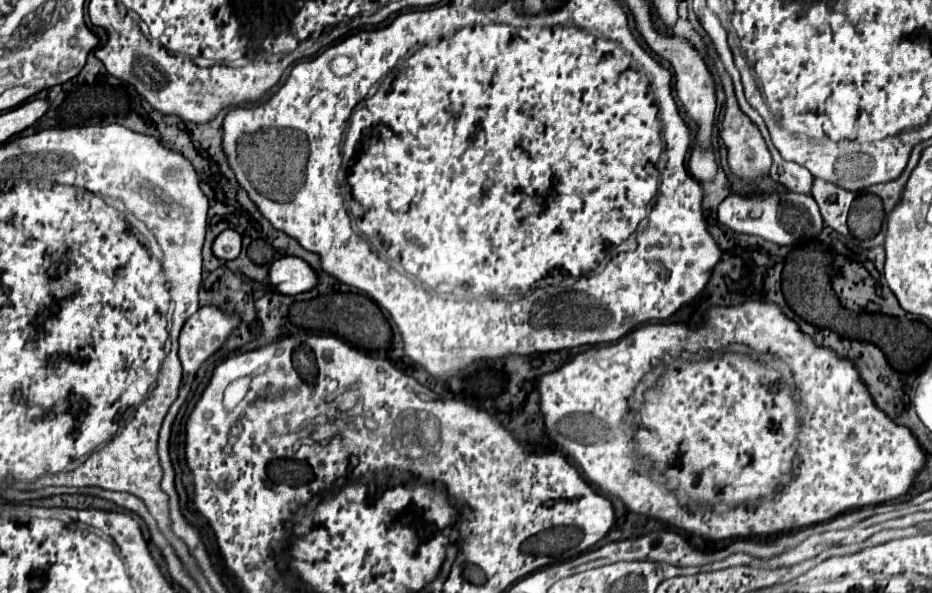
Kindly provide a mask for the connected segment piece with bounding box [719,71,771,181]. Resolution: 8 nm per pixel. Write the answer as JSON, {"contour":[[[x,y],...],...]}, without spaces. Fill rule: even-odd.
{"contour":[[[721,71],[721,83],[723,83],[723,89],[725,89],[725,95],[727,95],[727,111],[725,111],[725,121],[721,123],[721,131],[719,131],[719,137],[723,139],[725,143],[725,149],[727,149],[727,161],[729,161],[729,167],[733,171],[733,175],[745,179],[745,181],[753,181],[755,177],[763,177],[769,173],[769,167],[771,167],[771,155],[767,151],[767,145],[759,133],[759,129],[751,123],[751,119],[739,109],[737,105],[737,99],[735,99],[735,93],[733,93],[733,83],[731,83],[731,77]]]}

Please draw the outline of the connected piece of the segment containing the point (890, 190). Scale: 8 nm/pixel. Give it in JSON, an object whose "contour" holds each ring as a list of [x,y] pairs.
{"contour":[[[909,157],[909,163],[907,163],[907,167],[905,167],[905,171],[901,173],[899,179],[887,181],[887,183],[879,183],[879,185],[871,185],[871,191],[877,193],[883,199],[885,211],[891,211],[895,207],[895,201],[899,201],[899,193],[903,191],[903,183],[907,183],[911,171],[913,171],[913,167],[911,167],[911,157]]]}

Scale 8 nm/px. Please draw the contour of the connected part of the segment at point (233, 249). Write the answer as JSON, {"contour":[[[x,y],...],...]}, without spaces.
{"contour":[[[227,229],[213,241],[211,249],[213,249],[213,255],[221,261],[237,259],[239,251],[241,251],[241,235],[233,229]]]}

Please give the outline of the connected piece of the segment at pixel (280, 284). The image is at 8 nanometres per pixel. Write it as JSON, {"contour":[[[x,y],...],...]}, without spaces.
{"contour":[[[281,257],[269,265],[267,289],[279,295],[297,295],[317,285],[315,271],[299,257]]]}

